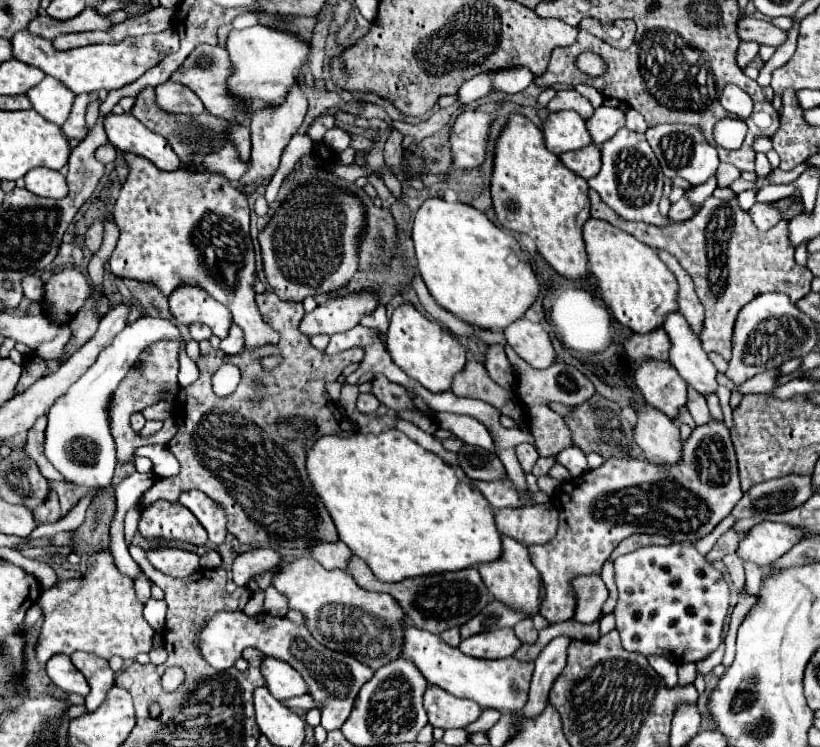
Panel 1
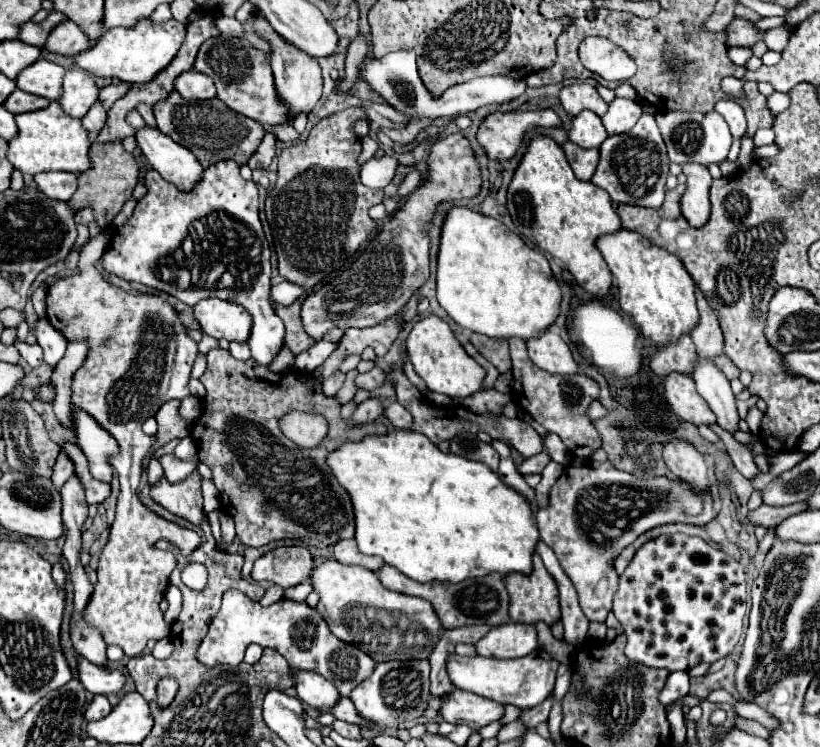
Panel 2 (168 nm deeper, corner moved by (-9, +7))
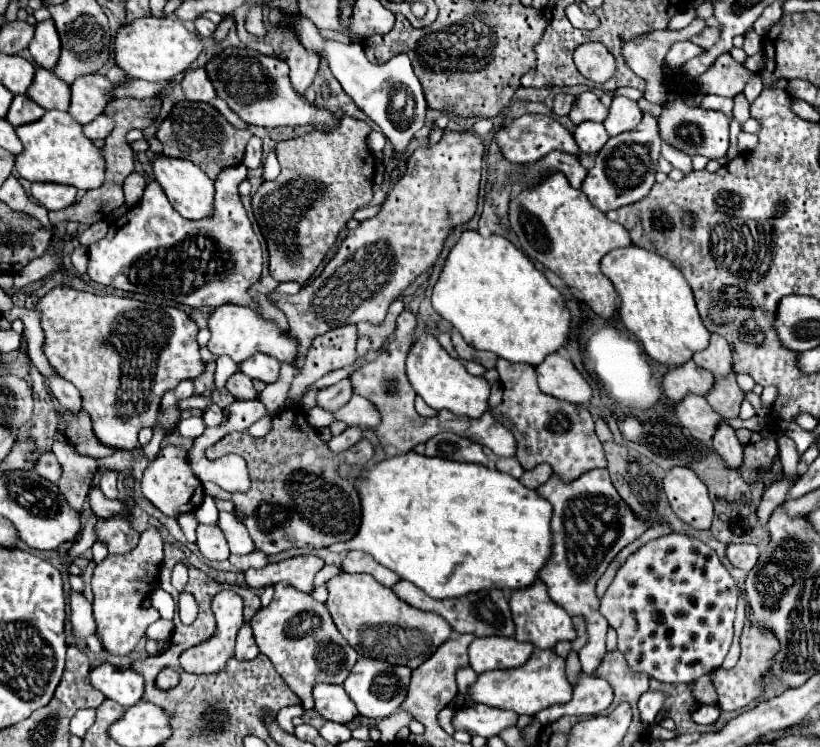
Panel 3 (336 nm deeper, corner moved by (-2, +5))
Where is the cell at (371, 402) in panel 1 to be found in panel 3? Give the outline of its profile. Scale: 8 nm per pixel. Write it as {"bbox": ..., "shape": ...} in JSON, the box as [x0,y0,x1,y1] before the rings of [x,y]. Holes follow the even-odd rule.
{"bbox":[328,426,362,452],"shape":[[[348,426],[342,434],[334,436],[334,438],[328,442],[328,446],[330,446],[332,452],[342,452],[342,450],[354,446],[360,438],[362,438],[362,430],[360,430],[358,426]]]}

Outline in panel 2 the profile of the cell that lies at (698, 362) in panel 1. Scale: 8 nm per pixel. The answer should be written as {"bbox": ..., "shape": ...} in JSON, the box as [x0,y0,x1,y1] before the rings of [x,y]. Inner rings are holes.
{"bbox":[693,360,739,434],"shape":[[[699,360],[695,364],[693,380],[697,384],[697,392],[705,398],[711,412],[715,412],[717,424],[725,432],[735,434],[739,430],[739,416],[735,408],[735,396],[723,372],[715,368],[711,360]]]}

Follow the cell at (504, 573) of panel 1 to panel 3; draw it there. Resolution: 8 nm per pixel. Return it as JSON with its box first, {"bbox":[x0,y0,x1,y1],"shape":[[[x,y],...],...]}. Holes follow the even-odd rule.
{"bbox":[510,580,576,648],"shape":[[[536,580],[526,588],[514,590],[510,594],[510,610],[512,610],[512,620],[516,624],[514,638],[518,638],[520,642],[532,642],[538,648],[554,648],[554,644],[560,640],[570,642],[576,638],[568,612],[548,596],[548,588],[540,580]]]}

